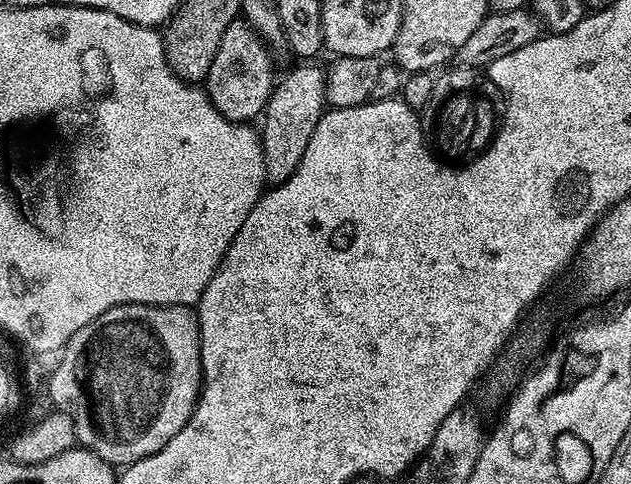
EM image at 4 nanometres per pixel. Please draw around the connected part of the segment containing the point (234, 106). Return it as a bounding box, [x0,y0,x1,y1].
[205,17,277,123]

